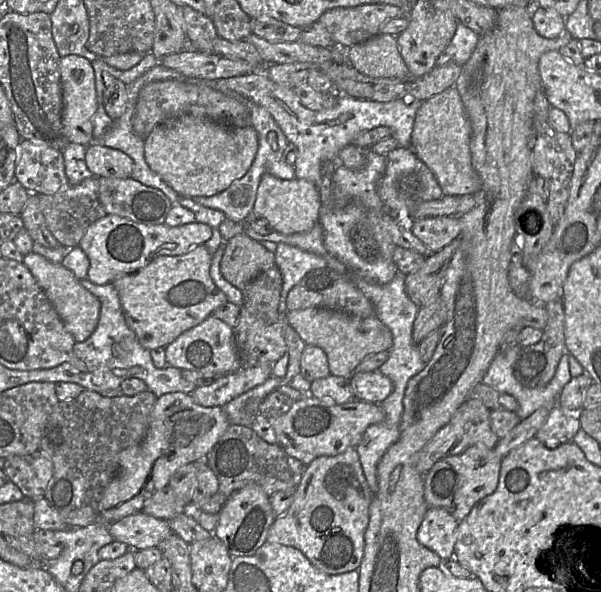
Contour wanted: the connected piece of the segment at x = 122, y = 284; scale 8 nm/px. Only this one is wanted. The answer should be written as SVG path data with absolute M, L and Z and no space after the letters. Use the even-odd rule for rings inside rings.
M200 245L183 255L157 256L140 271L112 282L118 292L126 324L145 349L165 348L227 302L226 295L210 276L212 257L206 246Z

